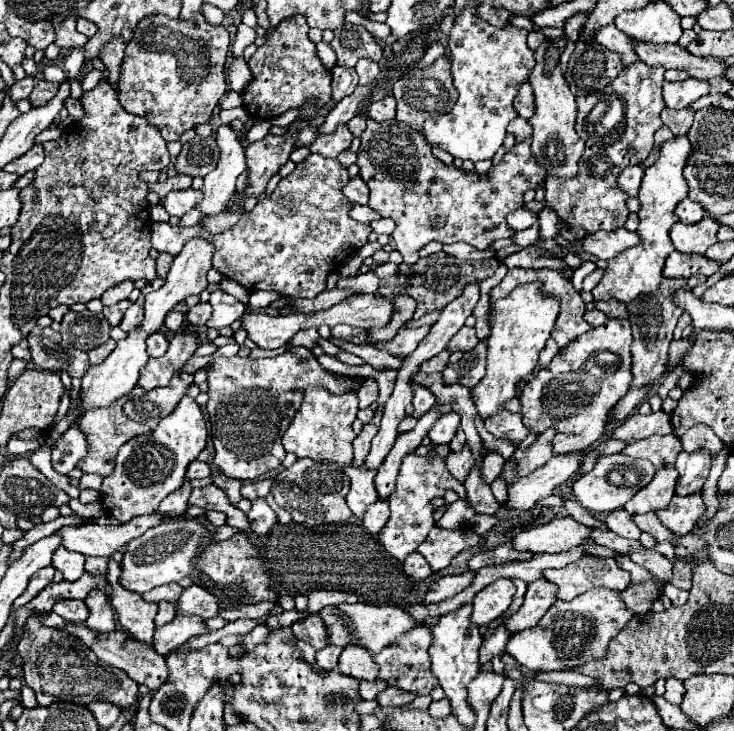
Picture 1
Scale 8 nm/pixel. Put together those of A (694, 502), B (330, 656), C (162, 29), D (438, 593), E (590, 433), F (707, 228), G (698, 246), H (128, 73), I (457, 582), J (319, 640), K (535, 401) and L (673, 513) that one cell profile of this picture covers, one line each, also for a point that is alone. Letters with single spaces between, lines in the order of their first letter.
A L
B
C H
D I
E K
F G
J

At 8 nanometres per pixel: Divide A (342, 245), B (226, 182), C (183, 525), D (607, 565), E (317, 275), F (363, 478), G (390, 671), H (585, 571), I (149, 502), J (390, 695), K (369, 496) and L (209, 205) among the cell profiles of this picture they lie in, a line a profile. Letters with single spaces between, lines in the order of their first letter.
A E
B L
C
D H
F K
G
I
J

